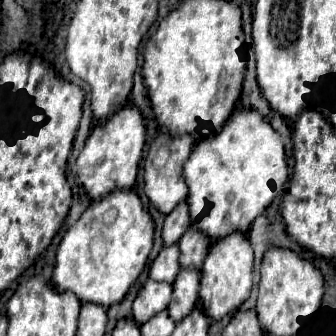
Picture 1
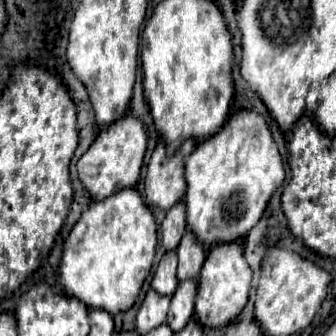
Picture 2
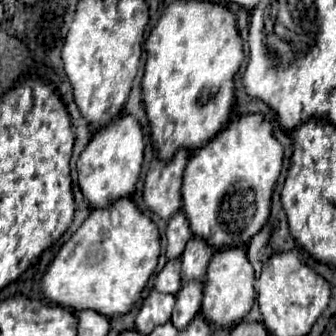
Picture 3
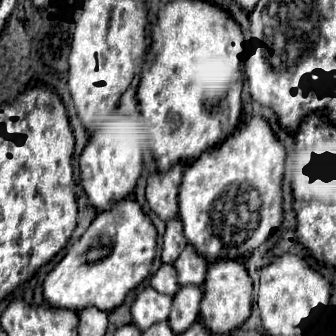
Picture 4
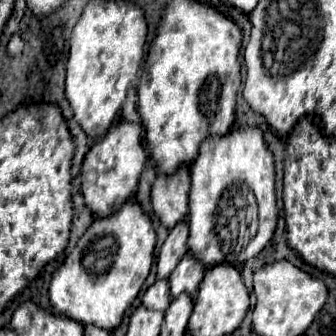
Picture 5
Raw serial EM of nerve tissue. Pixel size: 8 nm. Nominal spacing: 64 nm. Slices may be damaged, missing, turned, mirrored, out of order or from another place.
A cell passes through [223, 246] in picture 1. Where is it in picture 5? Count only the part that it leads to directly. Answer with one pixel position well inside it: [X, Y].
[220, 307]

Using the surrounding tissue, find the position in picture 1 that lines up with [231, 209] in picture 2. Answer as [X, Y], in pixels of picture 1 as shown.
[234, 213]

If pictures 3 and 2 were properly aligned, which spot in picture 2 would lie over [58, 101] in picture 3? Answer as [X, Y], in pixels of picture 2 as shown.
[65, 100]

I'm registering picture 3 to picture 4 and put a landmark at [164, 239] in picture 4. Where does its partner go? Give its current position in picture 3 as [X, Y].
[166, 240]

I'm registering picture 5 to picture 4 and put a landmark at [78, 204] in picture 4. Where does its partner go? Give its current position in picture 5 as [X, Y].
[72, 204]

